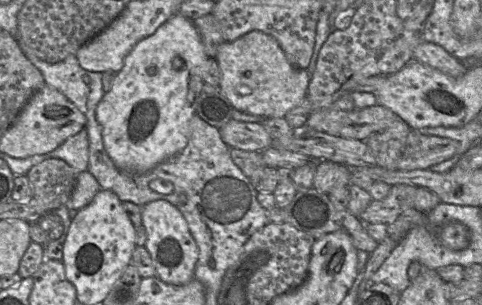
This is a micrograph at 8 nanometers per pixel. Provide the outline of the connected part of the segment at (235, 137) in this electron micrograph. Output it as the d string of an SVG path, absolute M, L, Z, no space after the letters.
M230 119L219 132L230 148L261 152L272 146L274 140L262 123Z

